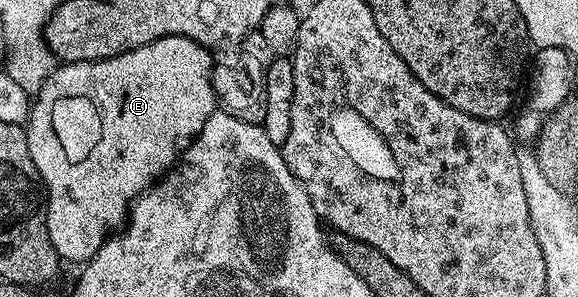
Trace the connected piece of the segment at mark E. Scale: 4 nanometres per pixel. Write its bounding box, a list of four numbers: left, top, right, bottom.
[25,36,216,264]

